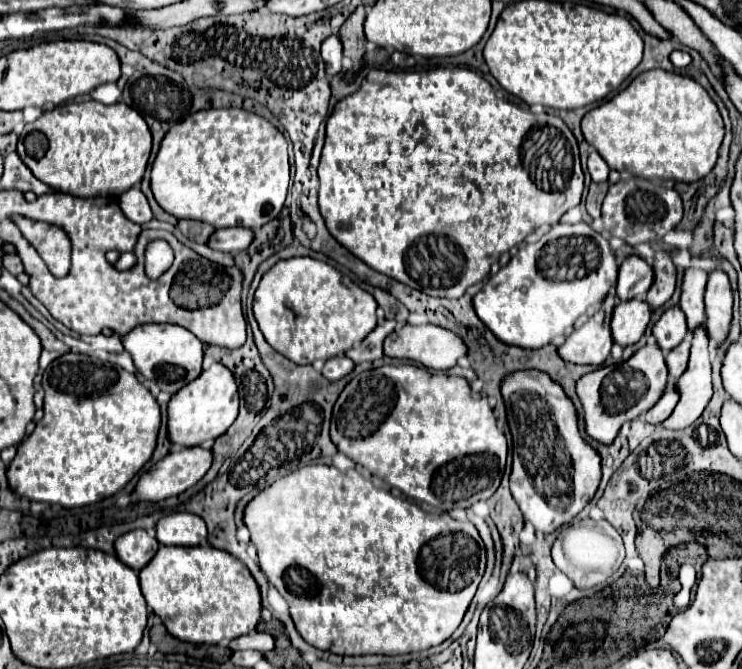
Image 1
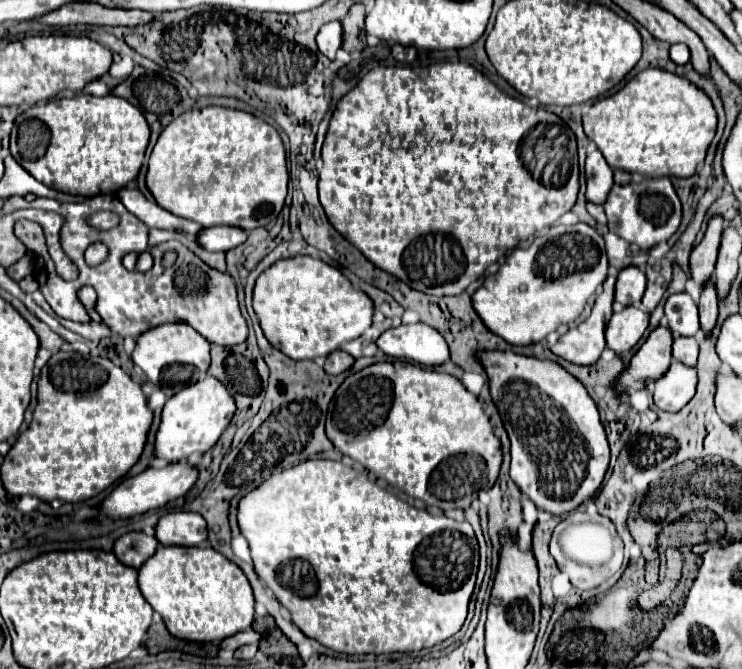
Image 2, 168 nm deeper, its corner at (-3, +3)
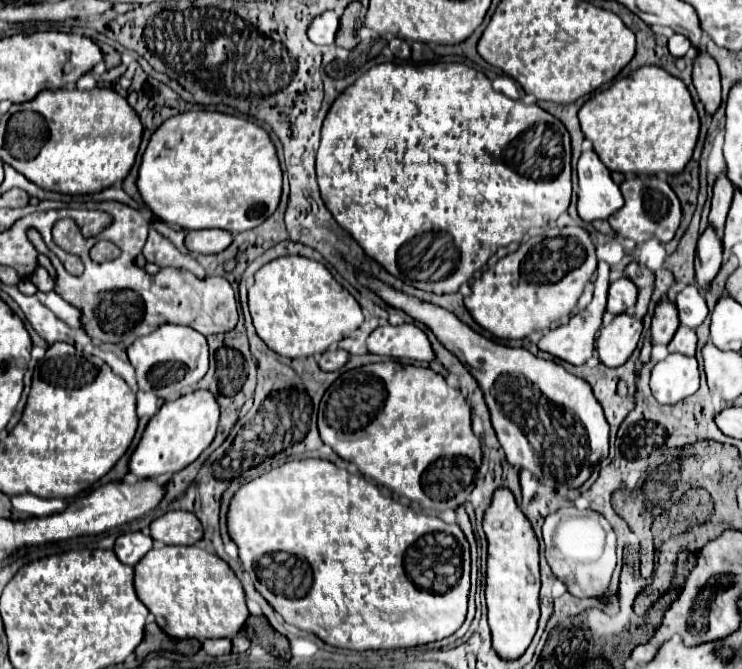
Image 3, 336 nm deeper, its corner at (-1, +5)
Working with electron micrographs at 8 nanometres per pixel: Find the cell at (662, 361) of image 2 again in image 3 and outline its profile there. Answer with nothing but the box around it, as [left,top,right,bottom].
[651,296,679,344]

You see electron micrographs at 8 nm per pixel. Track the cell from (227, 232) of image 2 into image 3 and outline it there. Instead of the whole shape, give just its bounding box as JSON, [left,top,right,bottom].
[185,230,233,254]

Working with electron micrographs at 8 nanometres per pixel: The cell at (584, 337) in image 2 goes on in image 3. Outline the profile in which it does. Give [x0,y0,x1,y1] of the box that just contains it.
[537,262,609,366]

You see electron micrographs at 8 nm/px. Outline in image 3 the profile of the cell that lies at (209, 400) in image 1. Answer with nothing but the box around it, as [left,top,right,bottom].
[127,390,219,478]

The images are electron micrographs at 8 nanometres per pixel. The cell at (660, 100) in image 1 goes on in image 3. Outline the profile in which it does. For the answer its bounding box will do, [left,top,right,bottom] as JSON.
[579,66,699,174]

